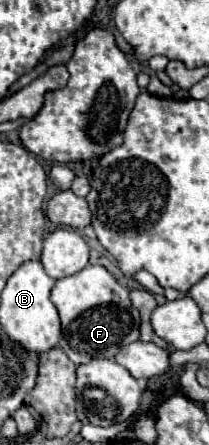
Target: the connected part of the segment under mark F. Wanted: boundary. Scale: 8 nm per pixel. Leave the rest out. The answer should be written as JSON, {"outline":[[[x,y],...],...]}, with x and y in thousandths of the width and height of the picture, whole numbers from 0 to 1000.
{"outline":[[[416,598],[388,611],[273,629],[244,652],[301,733],[282,782],[349,818],[426,818],[435,804],[541,804],[589,778],[665,760],[665,697],[627,683],[617,652],[579,643],[493,598]]]}

